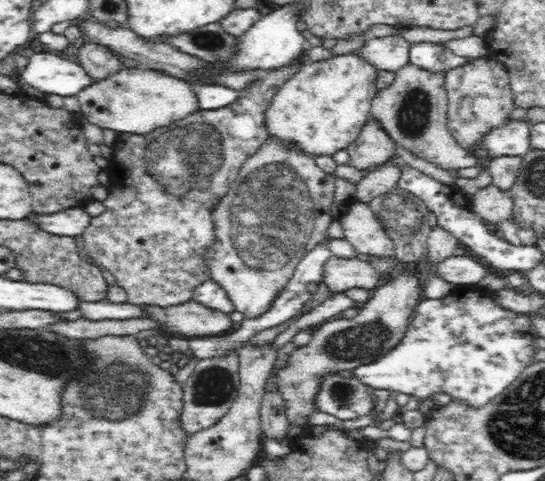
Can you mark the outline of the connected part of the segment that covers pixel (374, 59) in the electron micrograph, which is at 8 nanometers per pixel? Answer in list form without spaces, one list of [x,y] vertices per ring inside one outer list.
[[[402,36],[372,37],[365,39],[363,45],[355,51],[376,70],[396,71],[409,63],[409,42]]]

